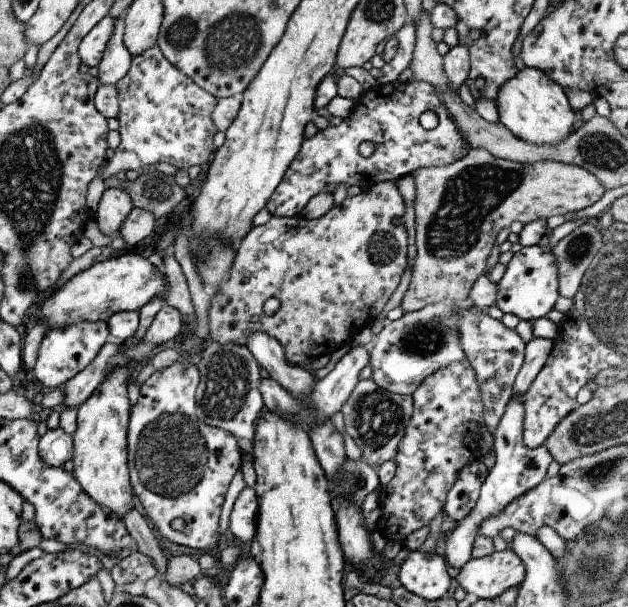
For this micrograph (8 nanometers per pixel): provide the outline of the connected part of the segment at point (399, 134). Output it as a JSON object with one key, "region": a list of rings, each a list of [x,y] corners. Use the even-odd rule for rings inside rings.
{"region":[[[397,79],[388,84],[377,84],[357,99],[349,117],[340,119],[339,122],[318,130],[315,135],[303,140],[297,157],[289,164],[281,183],[269,198],[267,205],[269,213],[278,218],[292,218],[301,215],[309,199],[317,193],[324,191],[332,194],[337,183],[345,183],[347,187],[357,183],[363,191],[366,191],[376,183],[385,180],[397,181],[419,168],[446,166],[463,159],[471,147],[463,133],[456,130],[456,123],[447,112],[448,109],[441,103],[436,89],[430,83],[415,79],[401,82]],[[428,109],[434,111],[439,119],[437,127],[432,130],[425,130],[419,122],[421,113],[425,113]],[[363,141],[373,141],[375,144],[375,151],[369,158],[359,154],[359,145]]]}

